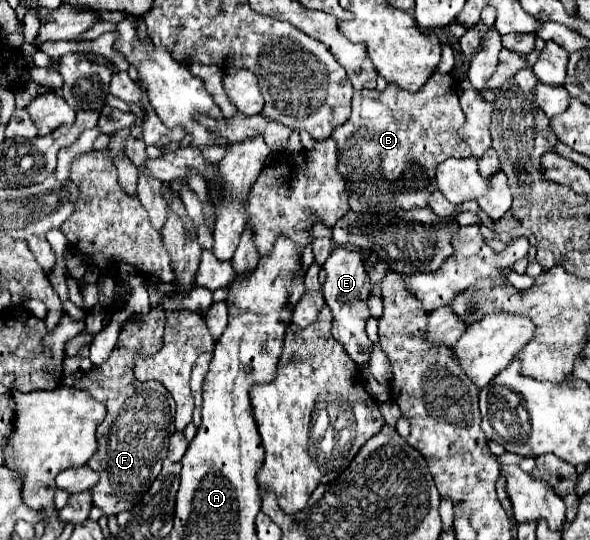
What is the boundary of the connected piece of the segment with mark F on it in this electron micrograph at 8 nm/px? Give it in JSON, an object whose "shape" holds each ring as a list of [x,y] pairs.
{"shape":[[[148,287],[148,293],[150,293],[152,309],[148,313],[136,315],[135,321],[128,321],[128,325],[124,325],[124,329],[120,331],[118,349],[112,351],[112,355],[102,365],[94,365],[88,373],[84,373],[80,379],[74,381],[76,389],[88,391],[90,397],[94,397],[96,401],[102,401],[108,409],[106,419],[96,429],[98,451],[88,461],[88,467],[96,469],[100,475],[100,481],[92,487],[92,505],[100,507],[104,511],[104,515],[118,515],[120,511],[132,509],[142,499],[144,491],[148,491],[152,481],[158,477],[162,461],[168,451],[168,437],[176,431],[174,429],[174,409],[176,407],[174,407],[172,395],[158,381],[142,383],[142,381],[136,381],[134,373],[132,373],[132,349],[136,349],[136,345],[156,345],[156,341],[160,341],[160,329],[164,329],[164,311],[158,309],[162,295],[158,295],[152,287]]]}

